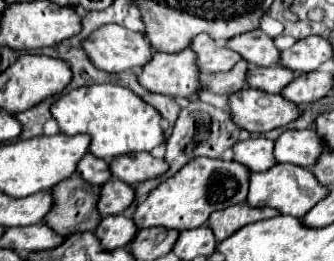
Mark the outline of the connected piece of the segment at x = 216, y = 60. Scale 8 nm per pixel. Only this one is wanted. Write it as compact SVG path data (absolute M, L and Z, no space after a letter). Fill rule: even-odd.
M197 34L189 48L197 54L199 72L227 72L241 60L237 52L217 46L207 34Z

